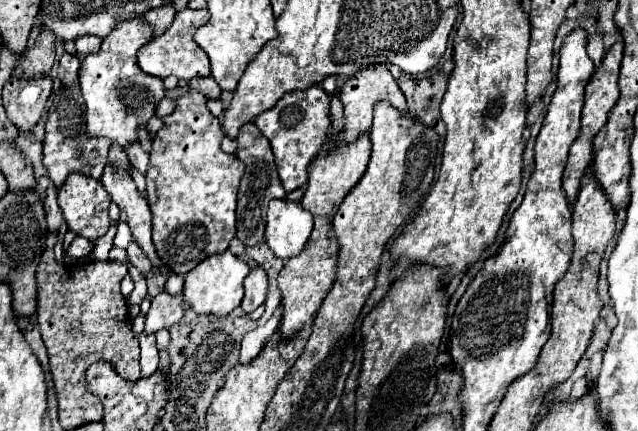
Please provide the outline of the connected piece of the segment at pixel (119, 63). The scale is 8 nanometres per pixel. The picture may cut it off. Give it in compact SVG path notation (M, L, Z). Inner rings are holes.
M144 17L126 19L110 31L96 55L84 57L80 67L80 89L86 101L90 137L108 137L126 149L128 143L138 139L136 131L146 127L146 121L154 115L156 103L164 97L162 79L146 75L136 63L138 49L146 45L152 35L154 29L146 23Z

